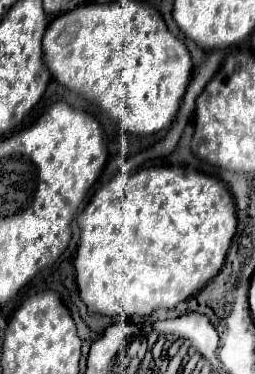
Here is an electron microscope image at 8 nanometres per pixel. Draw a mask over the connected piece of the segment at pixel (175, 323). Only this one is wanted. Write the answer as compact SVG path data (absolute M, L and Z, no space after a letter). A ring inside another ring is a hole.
M187 313L177 319L159 321L153 325L157 333L169 333L181 339L187 339L193 349L217 349L219 337L215 327L203 313Z

